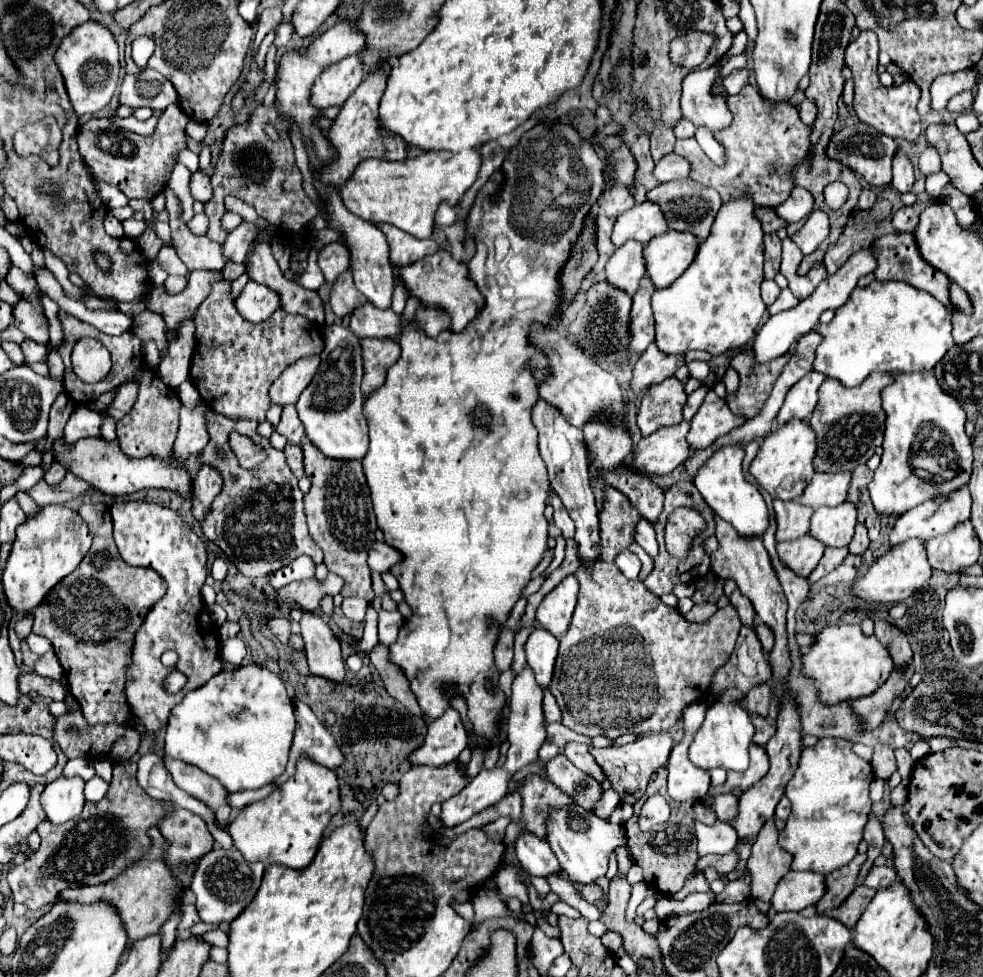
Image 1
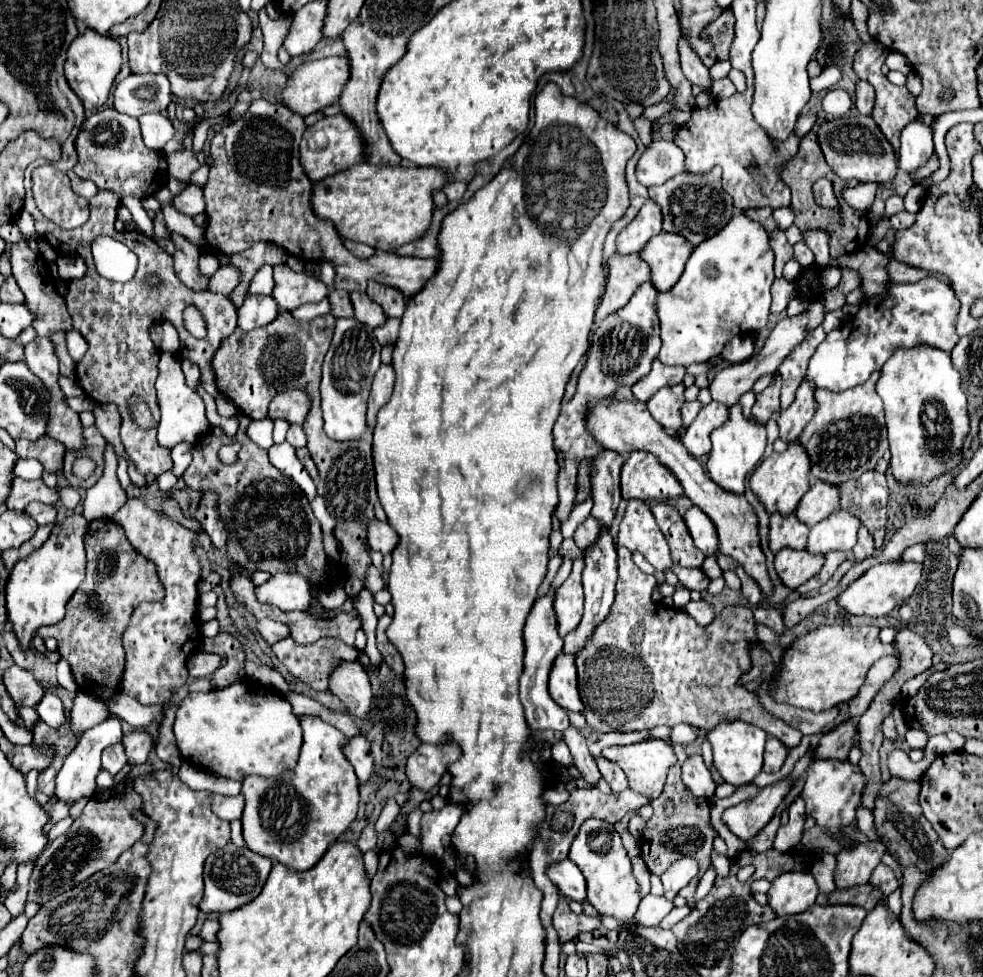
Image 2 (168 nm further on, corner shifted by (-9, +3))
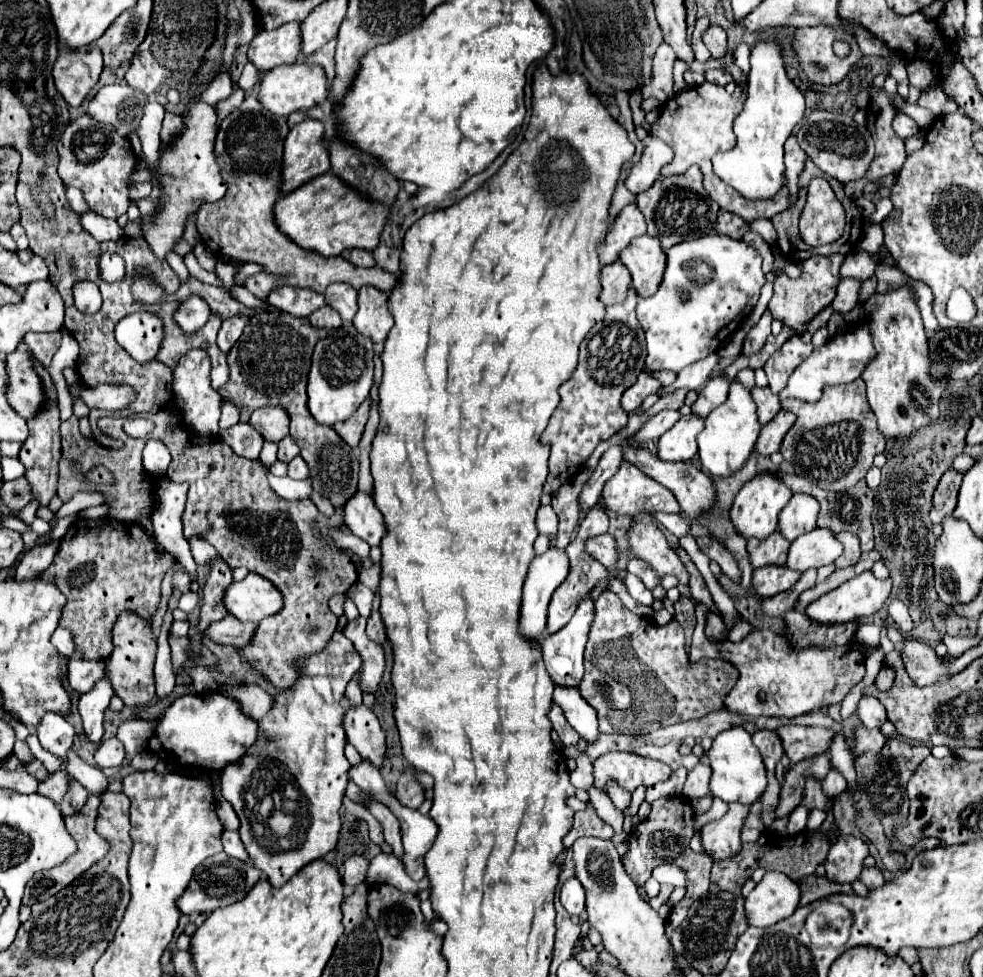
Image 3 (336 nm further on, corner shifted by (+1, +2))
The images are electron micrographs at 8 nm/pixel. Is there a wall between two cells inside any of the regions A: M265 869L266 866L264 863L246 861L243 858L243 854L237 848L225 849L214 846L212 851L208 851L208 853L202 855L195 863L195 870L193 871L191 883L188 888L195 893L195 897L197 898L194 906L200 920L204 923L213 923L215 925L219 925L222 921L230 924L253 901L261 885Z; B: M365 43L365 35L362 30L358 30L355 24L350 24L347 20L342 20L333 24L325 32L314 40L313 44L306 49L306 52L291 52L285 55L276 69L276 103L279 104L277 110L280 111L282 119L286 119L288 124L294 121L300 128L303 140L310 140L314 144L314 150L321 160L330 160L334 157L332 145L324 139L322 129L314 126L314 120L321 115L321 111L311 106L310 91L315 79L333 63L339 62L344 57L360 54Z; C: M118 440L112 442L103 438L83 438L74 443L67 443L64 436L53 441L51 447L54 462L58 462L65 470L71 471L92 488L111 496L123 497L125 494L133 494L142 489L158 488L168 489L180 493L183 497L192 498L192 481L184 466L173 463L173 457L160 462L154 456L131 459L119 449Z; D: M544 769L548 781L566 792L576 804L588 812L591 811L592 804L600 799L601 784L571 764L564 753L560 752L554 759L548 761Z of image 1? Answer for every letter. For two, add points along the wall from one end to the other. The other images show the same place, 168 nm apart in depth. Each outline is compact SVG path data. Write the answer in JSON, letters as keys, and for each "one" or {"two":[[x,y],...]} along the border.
{"A":"one","B":"one","C":"one","D":"one"}

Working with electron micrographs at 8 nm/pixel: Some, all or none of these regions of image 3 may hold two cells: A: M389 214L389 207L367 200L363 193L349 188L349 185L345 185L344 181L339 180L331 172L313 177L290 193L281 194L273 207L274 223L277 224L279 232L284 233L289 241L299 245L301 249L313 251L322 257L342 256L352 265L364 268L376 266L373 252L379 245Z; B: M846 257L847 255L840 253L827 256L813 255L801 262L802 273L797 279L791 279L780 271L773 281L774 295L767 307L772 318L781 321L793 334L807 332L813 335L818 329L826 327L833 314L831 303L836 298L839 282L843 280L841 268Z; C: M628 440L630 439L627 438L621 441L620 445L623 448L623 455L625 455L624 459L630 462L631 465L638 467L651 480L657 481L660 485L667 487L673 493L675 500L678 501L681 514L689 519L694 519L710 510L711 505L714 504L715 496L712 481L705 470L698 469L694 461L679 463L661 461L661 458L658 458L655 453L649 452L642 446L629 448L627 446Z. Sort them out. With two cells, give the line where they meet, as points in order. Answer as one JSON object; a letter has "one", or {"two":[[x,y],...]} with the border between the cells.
{"A":{"two":[[372,252],[364,248],[352,248],[345,249],[341,255]]},"B":{"two":[[830,306],[823,308],[806,325],[807,331]]},"C":"one"}

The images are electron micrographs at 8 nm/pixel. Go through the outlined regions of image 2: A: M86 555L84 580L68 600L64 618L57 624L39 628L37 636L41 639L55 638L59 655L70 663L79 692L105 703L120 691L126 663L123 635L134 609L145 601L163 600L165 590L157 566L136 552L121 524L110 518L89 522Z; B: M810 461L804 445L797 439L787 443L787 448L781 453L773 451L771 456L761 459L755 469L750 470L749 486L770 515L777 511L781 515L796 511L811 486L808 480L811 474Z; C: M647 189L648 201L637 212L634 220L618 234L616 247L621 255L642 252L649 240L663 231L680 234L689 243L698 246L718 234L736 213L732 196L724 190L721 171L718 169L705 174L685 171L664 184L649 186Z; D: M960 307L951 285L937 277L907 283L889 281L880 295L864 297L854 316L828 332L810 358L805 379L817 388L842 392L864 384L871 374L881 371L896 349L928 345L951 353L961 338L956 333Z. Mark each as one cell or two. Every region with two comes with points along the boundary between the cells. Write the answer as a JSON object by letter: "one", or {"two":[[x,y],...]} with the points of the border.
{"A":"one","B":"one","C":{"two":[[649,199],[653,199],[659,206],[662,214],[663,230]]},"D":"one"}

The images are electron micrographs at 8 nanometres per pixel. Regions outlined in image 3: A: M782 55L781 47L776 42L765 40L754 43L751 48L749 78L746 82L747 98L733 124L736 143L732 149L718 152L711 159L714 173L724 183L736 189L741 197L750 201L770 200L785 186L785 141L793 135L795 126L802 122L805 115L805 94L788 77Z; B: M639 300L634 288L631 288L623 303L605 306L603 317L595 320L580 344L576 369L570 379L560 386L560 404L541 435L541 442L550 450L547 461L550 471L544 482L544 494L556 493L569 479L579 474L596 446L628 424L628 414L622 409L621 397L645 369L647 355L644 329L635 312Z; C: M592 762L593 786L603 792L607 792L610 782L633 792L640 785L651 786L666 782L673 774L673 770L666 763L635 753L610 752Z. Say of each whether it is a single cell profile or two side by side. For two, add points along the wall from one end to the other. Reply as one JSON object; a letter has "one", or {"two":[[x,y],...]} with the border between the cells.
{"A":"one","B":"one","C":"one"}

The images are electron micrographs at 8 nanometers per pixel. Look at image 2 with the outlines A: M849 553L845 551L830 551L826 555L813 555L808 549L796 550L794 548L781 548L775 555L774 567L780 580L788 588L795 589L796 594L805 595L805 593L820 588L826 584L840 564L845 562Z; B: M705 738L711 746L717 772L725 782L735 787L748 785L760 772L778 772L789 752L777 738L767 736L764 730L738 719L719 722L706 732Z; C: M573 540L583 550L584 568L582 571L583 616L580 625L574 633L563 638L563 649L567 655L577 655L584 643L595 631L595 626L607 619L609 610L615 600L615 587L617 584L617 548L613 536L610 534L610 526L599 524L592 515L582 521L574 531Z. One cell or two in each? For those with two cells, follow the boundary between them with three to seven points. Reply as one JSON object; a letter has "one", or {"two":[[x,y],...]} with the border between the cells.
{"A":{"two":[[825,555],[821,568],[796,590]]},"B":{"two":[[767,736],[762,752],[761,771]]},"C":{"two":[[600,524],[597,537],[583,551]]}}

